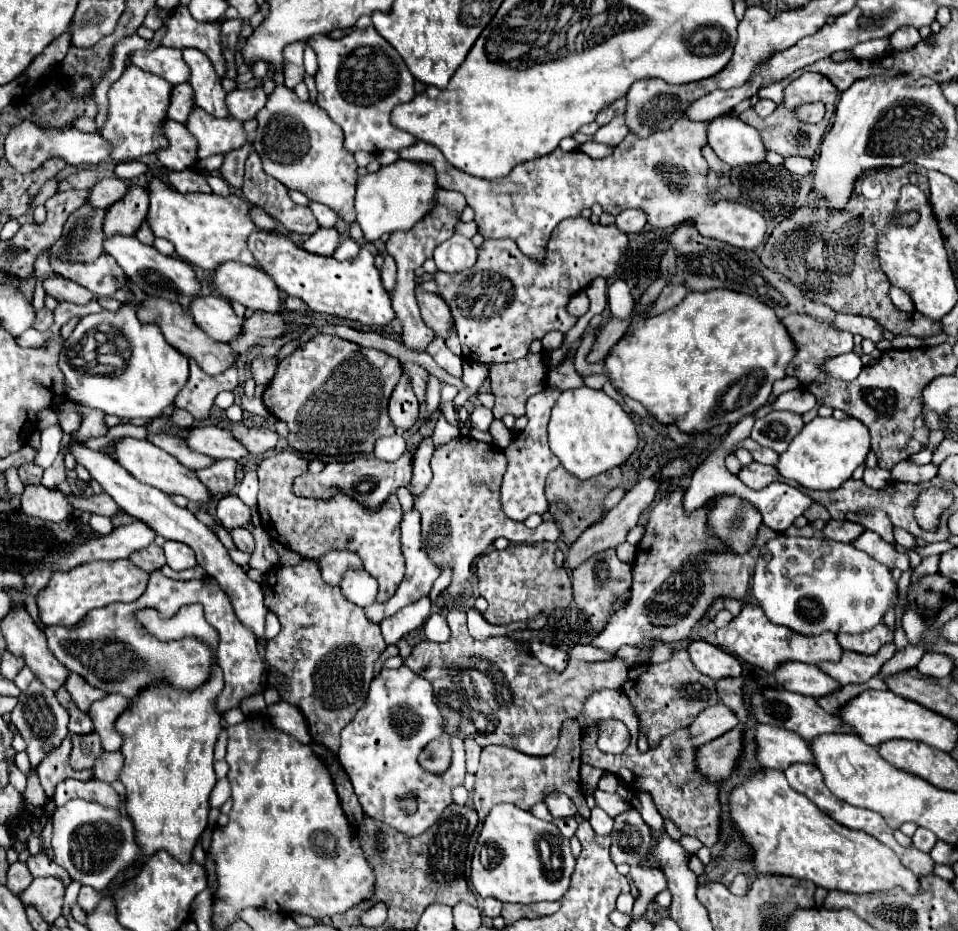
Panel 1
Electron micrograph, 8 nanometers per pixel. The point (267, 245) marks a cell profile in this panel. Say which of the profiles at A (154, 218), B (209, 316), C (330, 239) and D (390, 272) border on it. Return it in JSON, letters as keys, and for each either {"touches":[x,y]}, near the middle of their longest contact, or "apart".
{"A":{"touches":[249,249]},"B":"apart","C":{"touches":[315,253]},"D":{"touches":[382,282]}}

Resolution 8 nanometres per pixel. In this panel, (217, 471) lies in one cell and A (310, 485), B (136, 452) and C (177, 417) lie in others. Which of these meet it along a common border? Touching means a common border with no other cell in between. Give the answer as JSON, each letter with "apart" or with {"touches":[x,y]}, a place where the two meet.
{"A":"apart","B":{"touches":[205,485]},"C":"apart"}

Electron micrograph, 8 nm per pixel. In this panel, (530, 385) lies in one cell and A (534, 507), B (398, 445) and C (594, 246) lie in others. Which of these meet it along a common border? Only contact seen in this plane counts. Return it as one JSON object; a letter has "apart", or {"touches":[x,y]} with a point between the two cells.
{"A":{"touches":[530,397]},"B":"apart","C":{"touches":[509,361]}}

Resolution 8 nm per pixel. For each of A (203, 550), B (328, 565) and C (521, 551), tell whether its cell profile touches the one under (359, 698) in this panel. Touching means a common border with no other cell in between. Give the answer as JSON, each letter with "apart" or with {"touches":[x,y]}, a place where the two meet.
{"A":{"touches":[263,598]},"B":{"touches":[322,576]},"C":"apart"}

